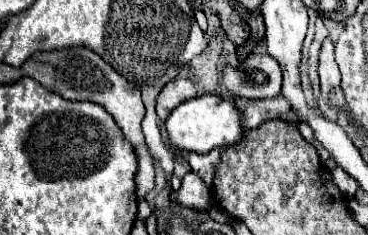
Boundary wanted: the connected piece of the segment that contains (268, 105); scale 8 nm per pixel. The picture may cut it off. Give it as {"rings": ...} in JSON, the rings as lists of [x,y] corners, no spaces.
{"rings":[[[282,94],[276,98],[264,98],[264,100],[250,100],[246,110],[242,112],[242,126],[244,130],[252,130],[260,126],[266,120],[284,116],[288,110],[288,102],[284,102]]]}

